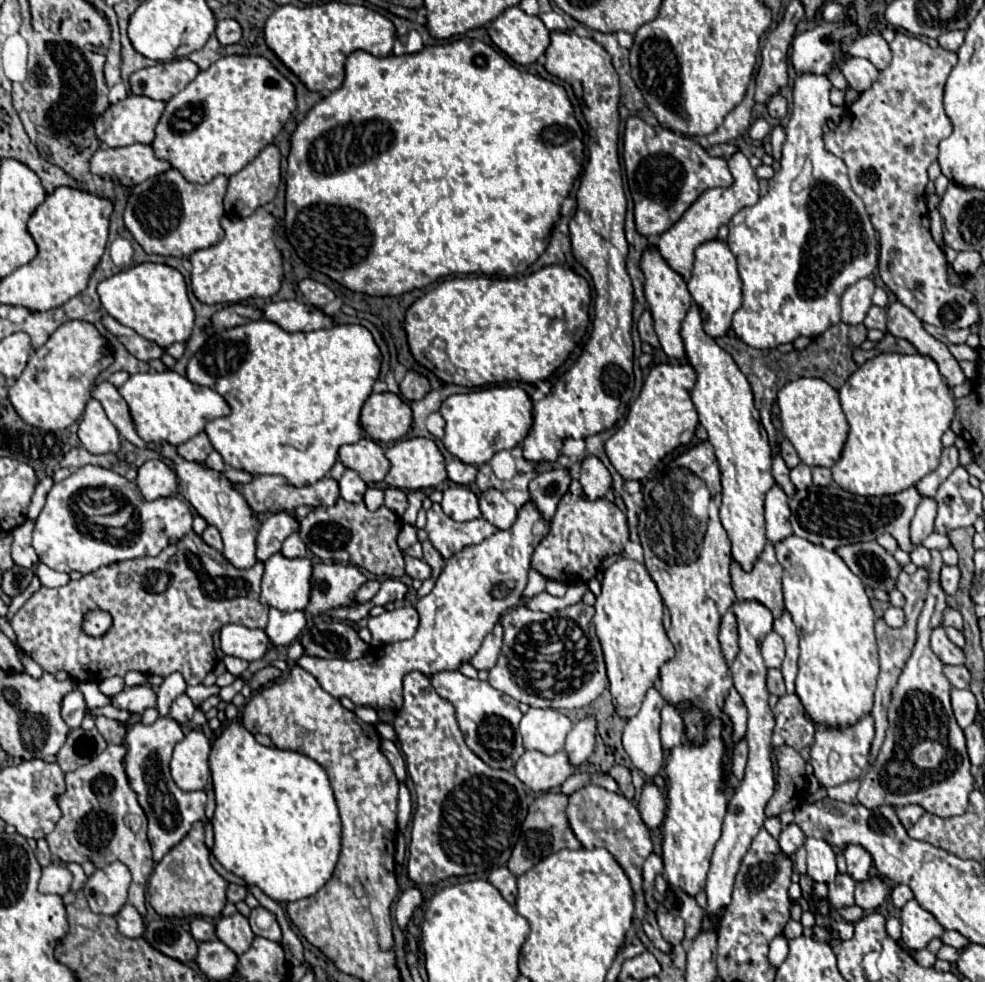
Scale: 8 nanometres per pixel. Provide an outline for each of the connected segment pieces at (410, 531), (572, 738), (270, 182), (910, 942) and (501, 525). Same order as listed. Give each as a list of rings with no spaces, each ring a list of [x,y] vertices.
[[[403,523],[401,537],[399,537],[399,549],[405,551],[405,549],[409,549],[415,543],[417,543],[417,531],[415,531],[415,527],[409,525],[409,523]]]
[[[589,713],[585,719],[573,725],[573,731],[569,733],[565,743],[565,751],[573,767],[585,763],[587,757],[591,755],[595,745],[595,733],[597,733],[597,719],[593,713]]]
[[[267,145],[245,169],[229,177],[225,193],[225,213],[249,217],[257,207],[273,201],[281,181],[281,155],[275,145]]]
[[[915,899],[907,901],[905,907],[901,909],[901,923],[903,943],[913,951],[923,949],[931,939],[941,937],[945,931],[929,911],[921,909],[921,905]]]
[[[487,489],[479,495],[479,509],[481,515],[497,529],[509,529],[517,519],[515,505],[511,505],[497,489]]]

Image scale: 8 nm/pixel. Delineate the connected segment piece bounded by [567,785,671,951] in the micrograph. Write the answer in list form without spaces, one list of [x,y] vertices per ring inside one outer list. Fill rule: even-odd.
[[[587,785],[587,787],[581,787],[581,789],[577,789],[575,793],[569,795],[567,817],[569,817],[569,825],[571,825],[573,833],[577,835],[577,839],[581,841],[581,845],[585,849],[603,847],[617,859],[617,863],[627,873],[627,877],[633,885],[633,891],[635,891],[635,917],[643,925],[643,931],[653,941],[653,945],[661,951],[669,951],[671,945],[661,937],[655,913],[649,909],[649,905],[645,901],[645,893],[643,893],[641,869],[643,869],[645,859],[653,853],[653,843],[651,843],[649,829],[643,823],[637,807],[631,801],[627,801],[623,795],[611,793],[611,791],[597,787],[597,785]]]

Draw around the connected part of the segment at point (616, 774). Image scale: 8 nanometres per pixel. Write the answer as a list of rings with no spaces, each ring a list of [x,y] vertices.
[[[615,765],[615,767],[609,769],[609,775],[619,783],[623,795],[625,795],[627,799],[633,799],[635,787],[633,787],[633,783],[631,783],[631,771],[629,771],[627,767],[623,767],[623,765]]]

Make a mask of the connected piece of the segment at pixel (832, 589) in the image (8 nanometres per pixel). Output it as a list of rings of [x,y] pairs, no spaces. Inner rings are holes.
[[[797,535],[785,537],[775,543],[775,553],[783,565],[783,601],[785,609],[791,613],[791,619],[799,635],[799,675],[797,675],[797,695],[809,717],[819,725],[851,725],[859,721],[873,707],[873,691],[879,673],[877,661],[877,643],[873,633],[875,613],[871,609],[869,597],[863,589],[861,579],[851,573],[845,561],[823,545],[815,545]]]

